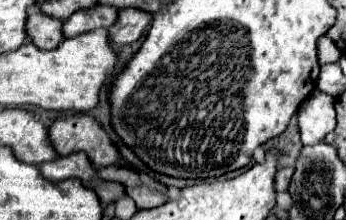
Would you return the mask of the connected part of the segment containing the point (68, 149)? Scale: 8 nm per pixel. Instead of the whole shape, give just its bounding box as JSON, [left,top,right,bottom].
[49,114,119,168]

